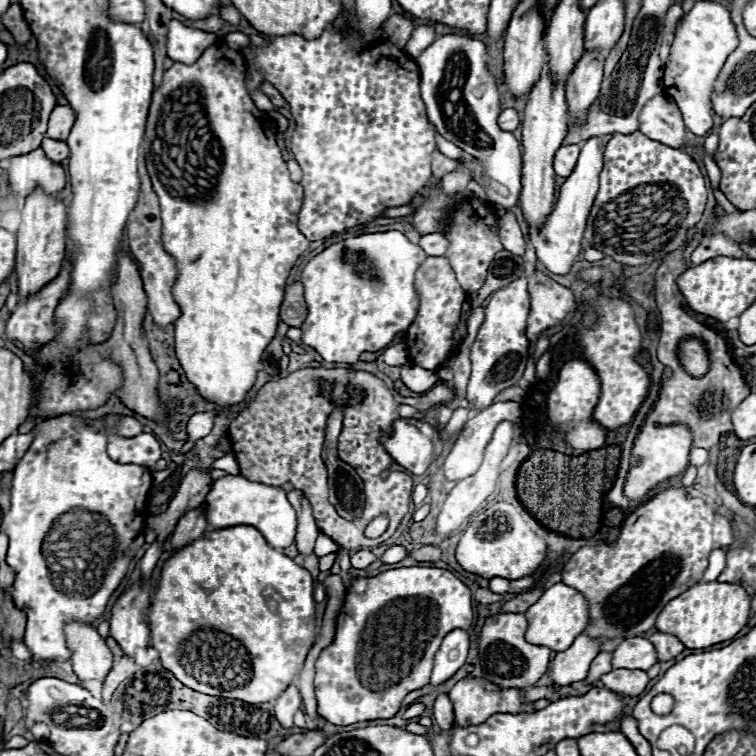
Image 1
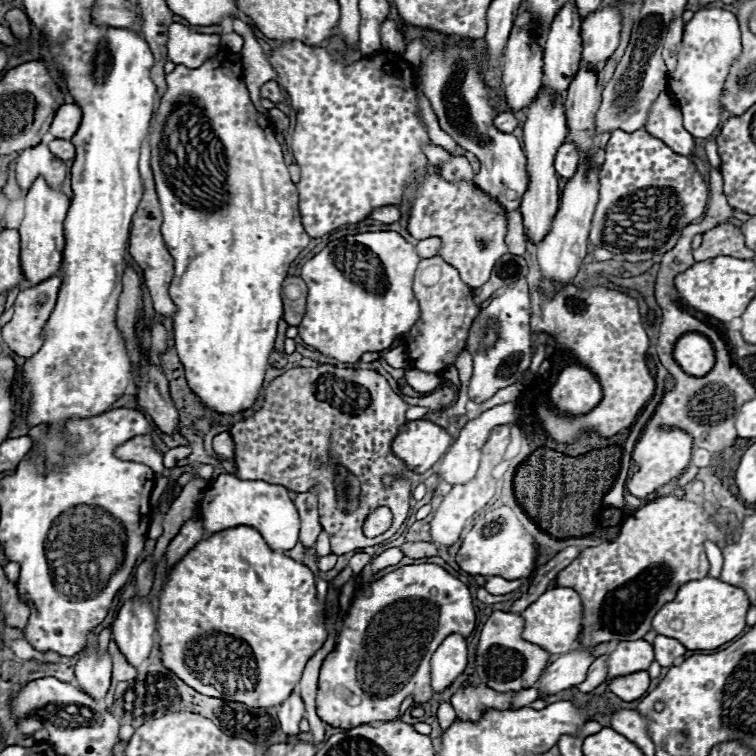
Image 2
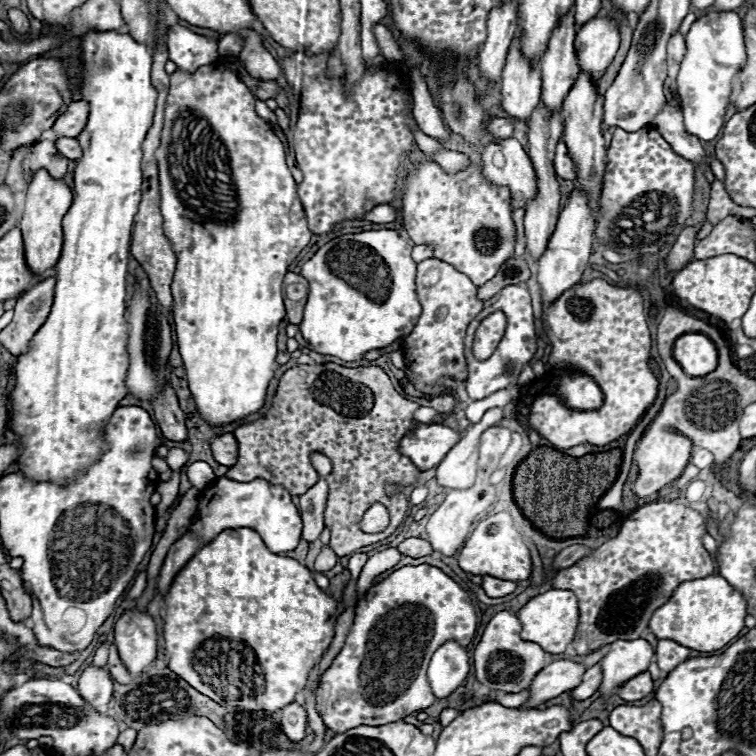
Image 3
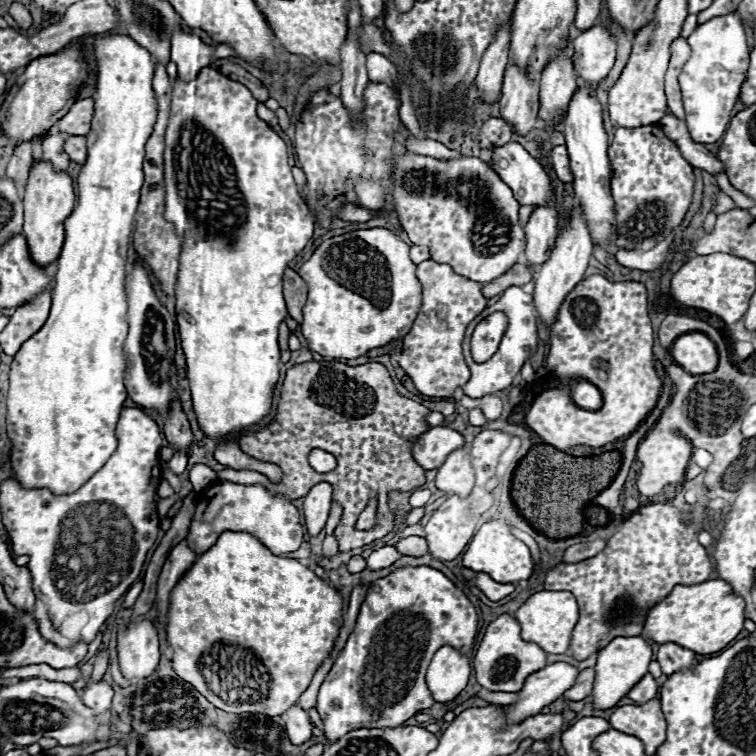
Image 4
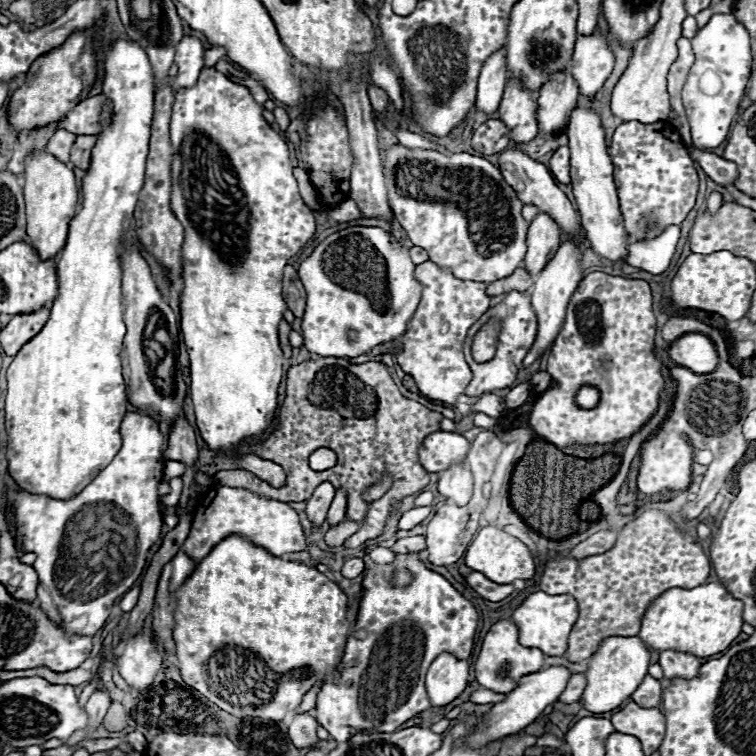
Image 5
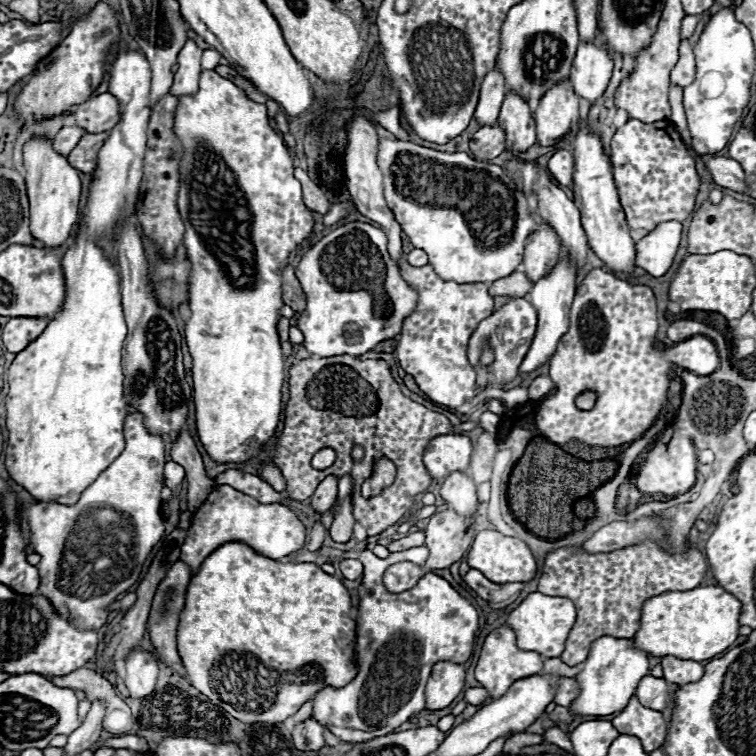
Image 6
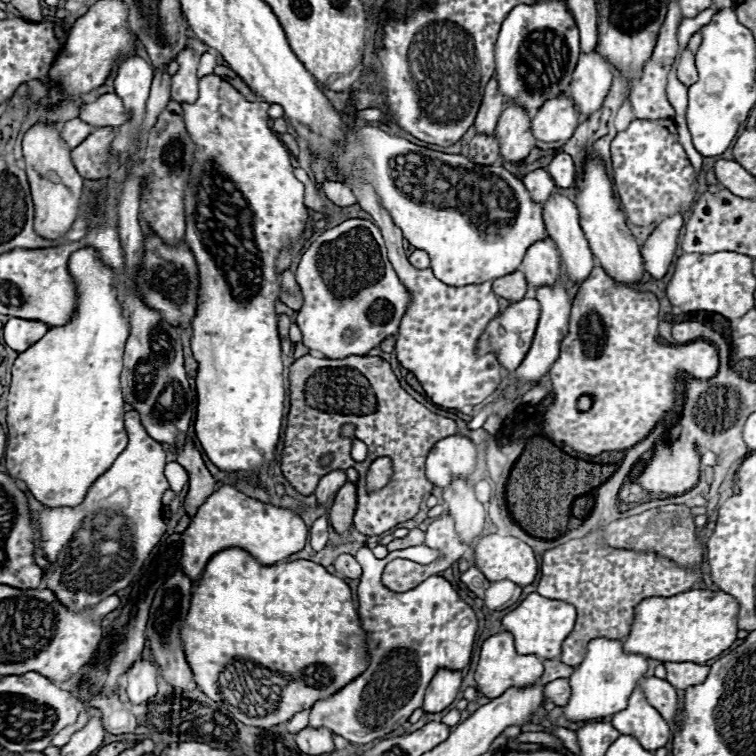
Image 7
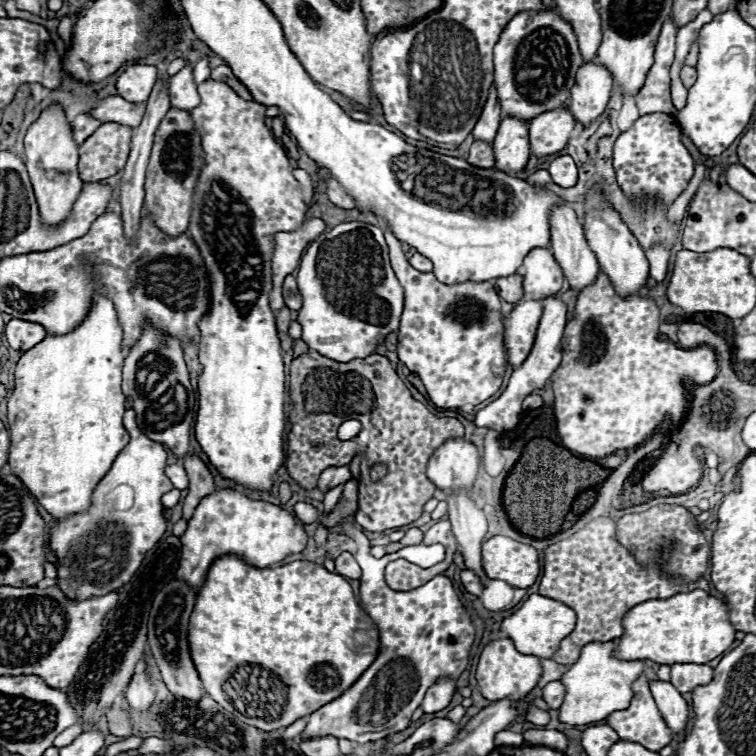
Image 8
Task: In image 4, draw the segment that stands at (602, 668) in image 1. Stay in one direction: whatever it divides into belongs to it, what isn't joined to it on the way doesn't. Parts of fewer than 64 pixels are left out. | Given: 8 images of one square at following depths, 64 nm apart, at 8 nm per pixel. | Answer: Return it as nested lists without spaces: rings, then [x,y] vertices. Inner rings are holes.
[[[586,668],[586,670],[582,670],[582,672],[576,676],[574,686],[568,688],[568,690],[564,692],[564,698],[570,700],[570,702],[584,700],[584,698],[590,694],[592,682],[594,682],[594,668]]]

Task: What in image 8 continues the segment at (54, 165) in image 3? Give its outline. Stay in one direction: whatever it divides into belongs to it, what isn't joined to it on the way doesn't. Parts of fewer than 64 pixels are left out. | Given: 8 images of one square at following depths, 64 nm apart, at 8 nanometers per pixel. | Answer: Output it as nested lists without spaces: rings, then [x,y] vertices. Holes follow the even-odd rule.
[[[86,112],[86,114],[78,114],[78,116],[72,120],[74,140],[76,140],[78,144],[82,144],[82,140],[86,140],[88,136],[92,136],[100,124],[102,124],[102,122],[96,120],[96,118],[92,118],[88,112]]]

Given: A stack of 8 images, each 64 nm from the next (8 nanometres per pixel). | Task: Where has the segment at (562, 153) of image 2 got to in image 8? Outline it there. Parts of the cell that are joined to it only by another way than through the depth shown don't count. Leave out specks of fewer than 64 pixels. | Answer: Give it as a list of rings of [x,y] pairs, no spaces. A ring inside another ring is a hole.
[[[560,156],[560,158],[556,158],[556,160],[550,164],[548,172],[552,174],[554,184],[558,184],[558,186],[562,186],[562,188],[570,188],[570,186],[574,186],[576,180],[578,180],[578,168],[576,168],[576,164],[574,164],[574,160],[572,160],[570,156]]]

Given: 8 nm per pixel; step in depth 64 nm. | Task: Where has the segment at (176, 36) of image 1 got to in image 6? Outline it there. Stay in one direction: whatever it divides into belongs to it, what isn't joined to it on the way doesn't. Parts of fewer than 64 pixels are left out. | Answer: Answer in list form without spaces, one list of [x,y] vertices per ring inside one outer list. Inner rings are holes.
[[[188,40],[184,48],[178,54],[178,72],[174,74],[174,84],[170,88],[170,94],[180,96],[192,96],[198,92],[198,76],[200,76],[200,56],[202,50]]]

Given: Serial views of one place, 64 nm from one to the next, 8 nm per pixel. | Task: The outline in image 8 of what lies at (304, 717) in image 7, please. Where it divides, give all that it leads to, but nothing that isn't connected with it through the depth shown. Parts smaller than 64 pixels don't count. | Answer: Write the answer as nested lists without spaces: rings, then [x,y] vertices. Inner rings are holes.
[[[306,718],[296,720],[294,724],[290,724],[290,726],[284,730],[284,740],[294,740],[294,738],[298,738],[298,736],[302,734],[304,726],[306,726]]]

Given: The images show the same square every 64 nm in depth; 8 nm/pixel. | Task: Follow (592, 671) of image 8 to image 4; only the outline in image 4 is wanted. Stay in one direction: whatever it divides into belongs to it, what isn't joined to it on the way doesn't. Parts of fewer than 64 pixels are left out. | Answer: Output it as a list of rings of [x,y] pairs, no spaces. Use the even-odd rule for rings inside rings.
[[[618,636],[610,644],[606,644],[598,652],[598,660],[594,666],[594,686],[590,692],[592,708],[594,710],[608,710],[614,708],[632,688],[642,680],[644,674],[648,674],[648,664],[652,662],[652,646],[642,636]]]

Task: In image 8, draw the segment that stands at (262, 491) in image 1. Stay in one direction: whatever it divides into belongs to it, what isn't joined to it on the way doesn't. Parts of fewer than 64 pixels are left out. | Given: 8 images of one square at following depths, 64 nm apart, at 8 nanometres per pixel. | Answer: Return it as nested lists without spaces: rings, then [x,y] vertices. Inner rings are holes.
[[[220,490],[214,496],[204,498],[196,506],[194,516],[190,518],[188,528],[180,536],[180,540],[182,558],[176,578],[198,592],[204,586],[206,574],[214,560],[226,554],[234,554],[252,568],[268,568],[270,564],[284,560],[292,552],[302,552],[306,548],[308,536],[294,520],[294,516],[280,506],[250,500],[234,490]]]

